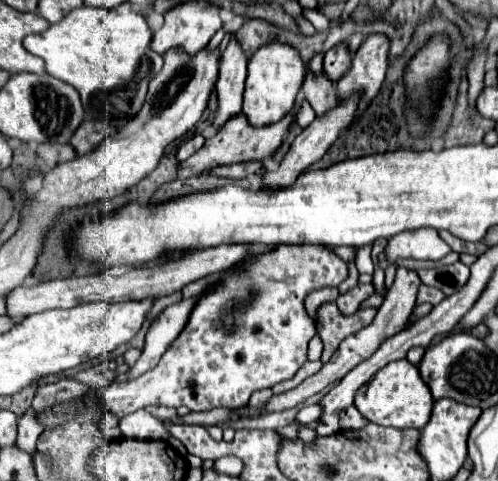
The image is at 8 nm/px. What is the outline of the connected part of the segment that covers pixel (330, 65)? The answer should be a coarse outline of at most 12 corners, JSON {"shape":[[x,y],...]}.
{"shape":[[346,44],[324,54],[324,74],[338,82],[350,68],[352,56]]}

